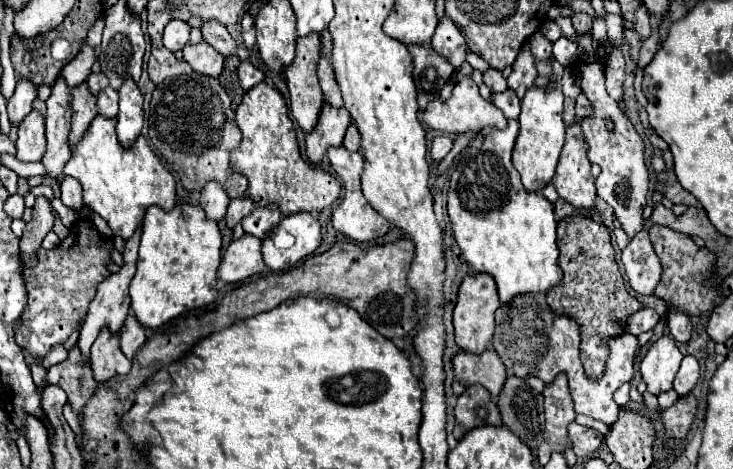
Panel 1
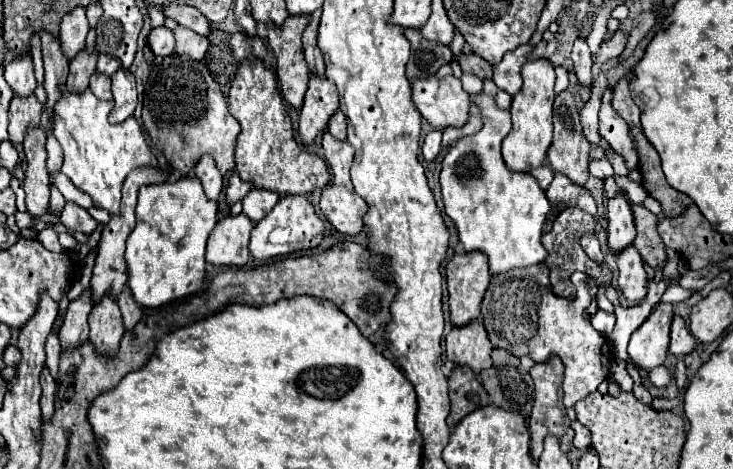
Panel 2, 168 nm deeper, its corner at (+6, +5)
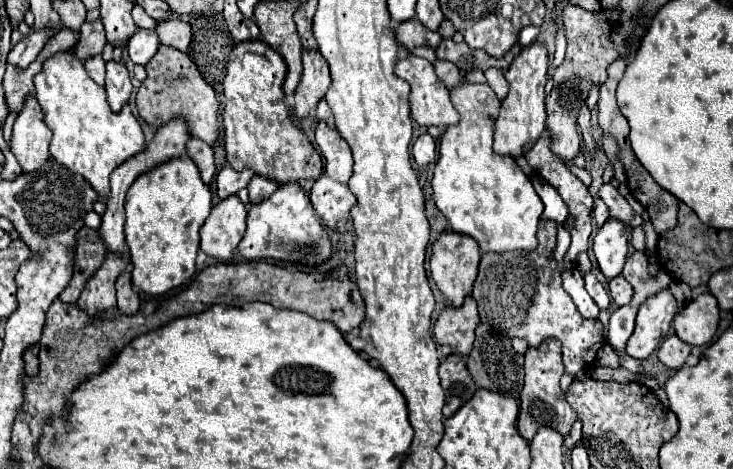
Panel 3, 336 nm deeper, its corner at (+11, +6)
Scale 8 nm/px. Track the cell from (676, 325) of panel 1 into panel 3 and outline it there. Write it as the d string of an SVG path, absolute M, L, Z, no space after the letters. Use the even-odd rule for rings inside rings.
M671 334L671 336L667 336L667 338L661 342L661 346L659 346L659 350L657 350L657 358L659 358L659 362L663 362L667 368L675 370L675 368L681 368L681 366L685 364L689 352L691 352L691 346L685 344L685 342L681 342L675 334Z

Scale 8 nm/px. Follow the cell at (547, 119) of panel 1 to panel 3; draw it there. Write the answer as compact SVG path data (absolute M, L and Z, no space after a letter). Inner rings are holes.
M533 42L513 58L509 70L505 72L509 82L509 94L501 100L501 112L495 122L495 142L493 150L501 156L509 154L513 158L523 156L545 130L545 80L547 80L547 48L541 42Z

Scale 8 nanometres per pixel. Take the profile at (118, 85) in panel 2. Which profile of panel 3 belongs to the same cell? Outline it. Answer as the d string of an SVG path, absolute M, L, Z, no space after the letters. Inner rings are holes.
M113 60L107 62L105 90L107 90L107 102L111 110L119 112L131 94L131 80L129 80L127 68L121 62L113 62Z

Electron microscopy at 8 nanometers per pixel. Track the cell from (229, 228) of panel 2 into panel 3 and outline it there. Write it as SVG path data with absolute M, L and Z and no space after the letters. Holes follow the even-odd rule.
M239 196L221 200L201 226L201 250L221 262L229 262L245 232L247 208Z

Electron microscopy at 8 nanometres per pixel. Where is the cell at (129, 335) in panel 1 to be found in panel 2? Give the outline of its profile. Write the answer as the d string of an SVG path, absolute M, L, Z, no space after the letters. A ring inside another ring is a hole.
M124 287L124 291L118 295L116 301L118 301L118 307L120 307L120 311L122 311L124 329L126 329L126 331L134 329L134 325L136 325L136 323L140 321L140 317L142 317L142 309L140 309L140 305L134 301L130 289Z

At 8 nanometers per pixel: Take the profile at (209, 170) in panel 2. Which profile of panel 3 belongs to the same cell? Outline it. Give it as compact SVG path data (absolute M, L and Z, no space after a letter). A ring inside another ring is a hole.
M191 138L187 144L187 154L193 158L193 162L197 164L201 178L205 184L211 182L213 174L215 174L215 162L213 162L213 148L209 144L205 144L203 140Z

